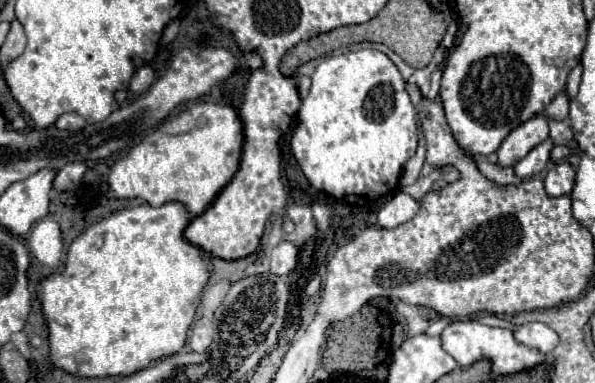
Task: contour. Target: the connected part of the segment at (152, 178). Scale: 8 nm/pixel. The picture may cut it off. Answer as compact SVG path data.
M195 103L133 145L127 157L109 169L103 195L107 199L137 197L153 207L175 201L185 205L191 217L197 217L237 173L241 147L241 119L233 107Z

